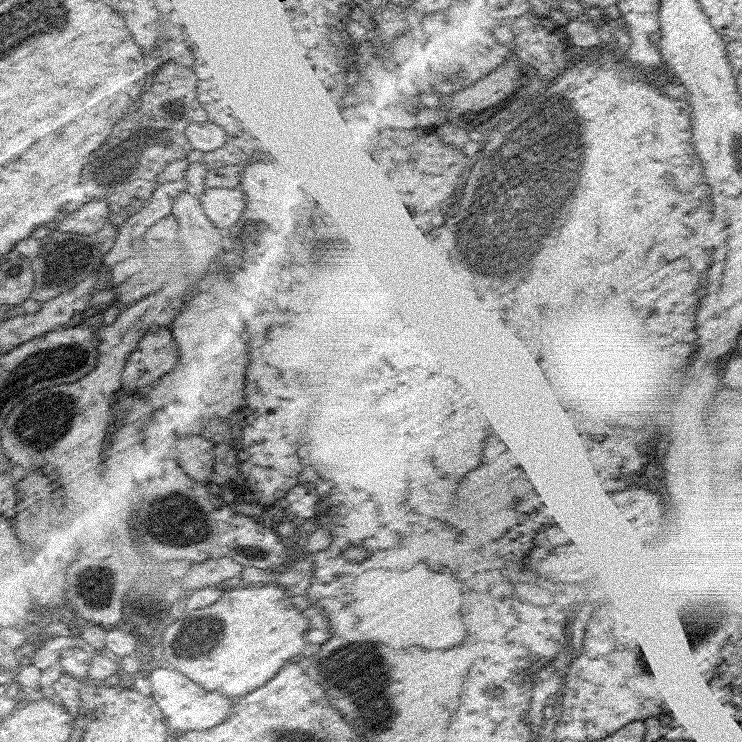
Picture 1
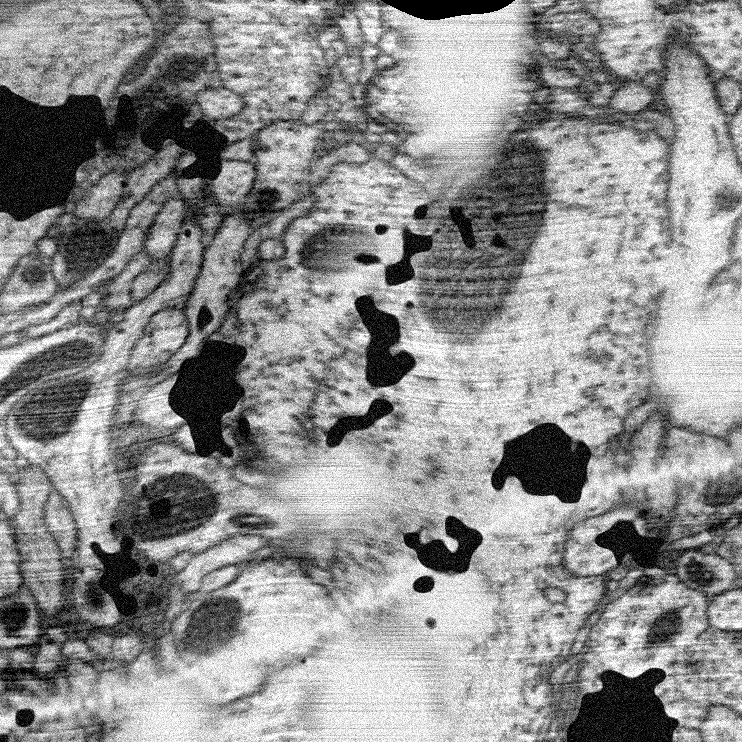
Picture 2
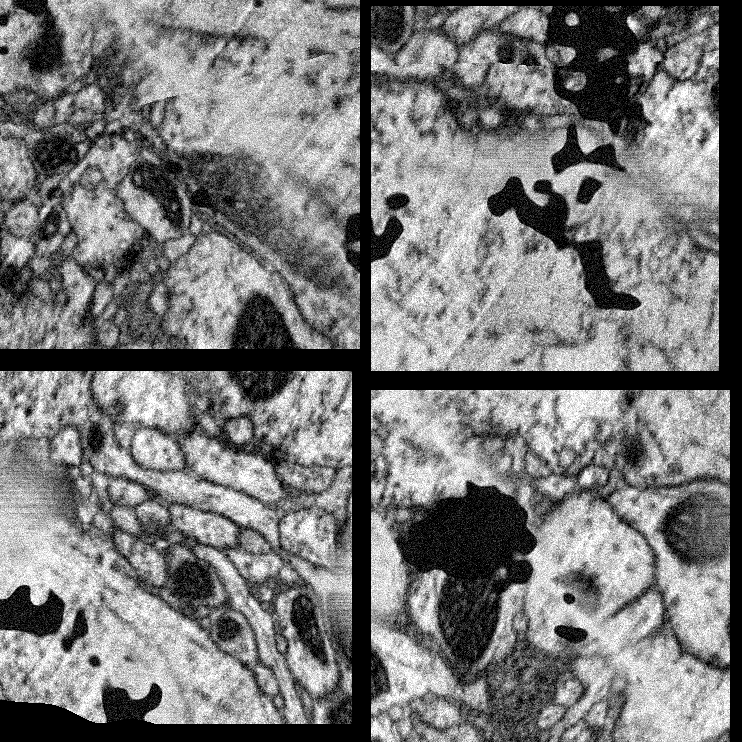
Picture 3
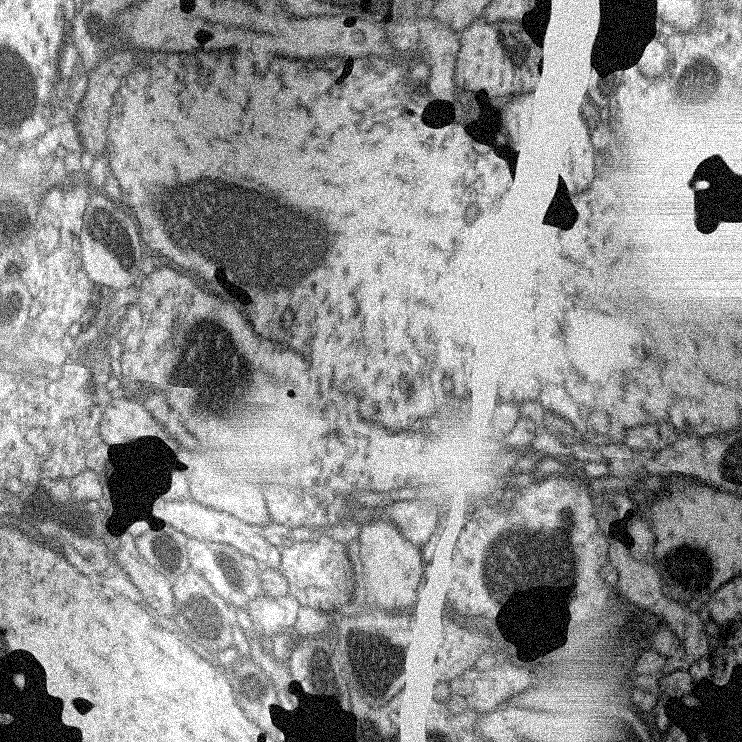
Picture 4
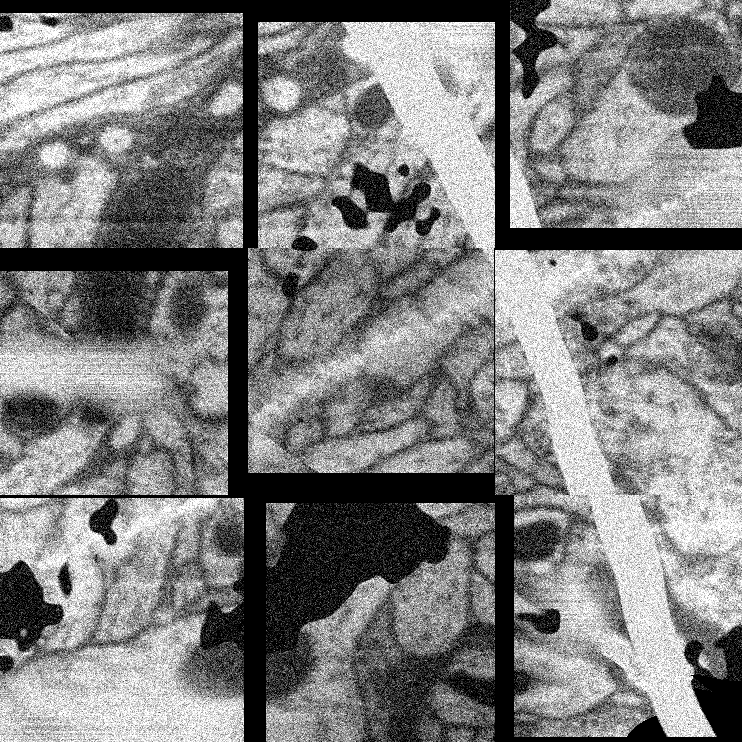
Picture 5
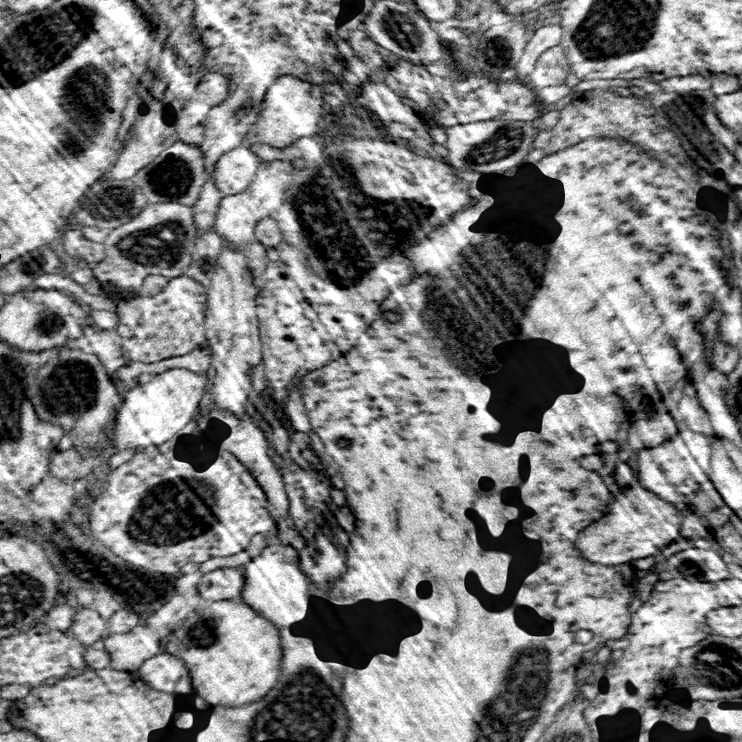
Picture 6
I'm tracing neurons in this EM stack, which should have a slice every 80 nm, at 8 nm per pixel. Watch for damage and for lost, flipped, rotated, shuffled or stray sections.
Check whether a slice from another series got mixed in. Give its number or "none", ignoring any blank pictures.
5

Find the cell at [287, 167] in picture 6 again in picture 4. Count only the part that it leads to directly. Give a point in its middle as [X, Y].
[210, 486]

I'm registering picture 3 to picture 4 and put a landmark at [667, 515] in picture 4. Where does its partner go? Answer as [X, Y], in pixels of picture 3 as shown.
[565, 545]

